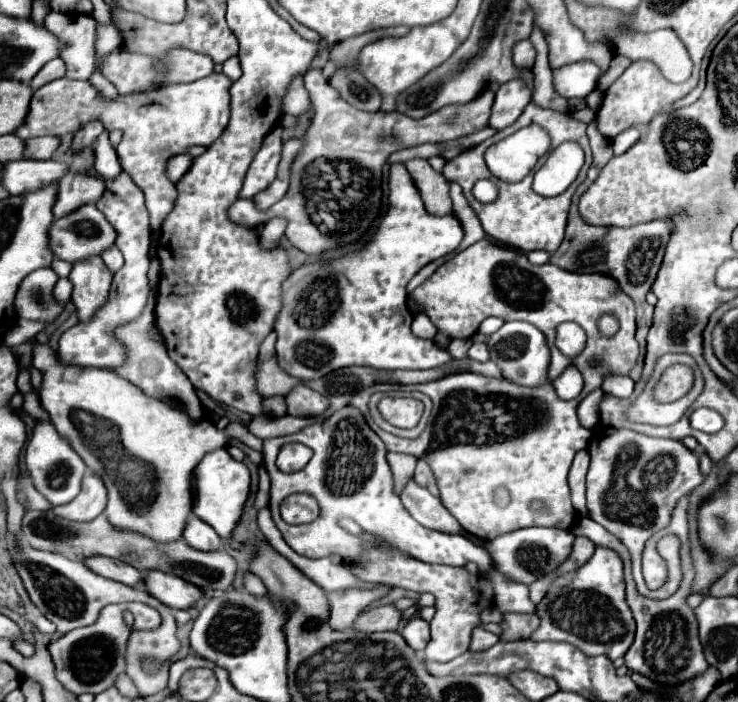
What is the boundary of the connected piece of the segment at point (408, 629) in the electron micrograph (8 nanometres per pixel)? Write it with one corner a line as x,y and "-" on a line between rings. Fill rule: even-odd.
410,617
406,621
406,625
402,627
400,635
406,639
406,643
416,649
416,651
424,651
424,647
428,645
430,641
430,627
428,623
422,619
422,617

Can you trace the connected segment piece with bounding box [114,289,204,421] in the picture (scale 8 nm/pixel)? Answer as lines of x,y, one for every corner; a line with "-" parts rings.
156,289
150,291
148,295
148,303
142,311
142,315
126,325
120,325
114,329
114,337
118,343
124,345
126,349
126,363
120,365
118,369
114,369
116,375
120,375
122,379
130,381
132,385
140,387
148,397
156,397
156,399
166,399
170,397
172,401
176,403
182,403
186,405
188,409
188,415
190,419
194,421
200,421
204,417
204,409
202,409
202,403
200,399
196,397
196,389
194,385
190,383
190,379
182,373
182,369
178,369
178,365
168,357
164,345
158,345
154,339
150,339
150,329
154,325
154,307
156,307

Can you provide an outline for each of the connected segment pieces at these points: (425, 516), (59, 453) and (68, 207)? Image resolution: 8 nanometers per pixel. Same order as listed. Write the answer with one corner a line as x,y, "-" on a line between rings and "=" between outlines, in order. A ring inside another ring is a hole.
410,479
400,495
402,505
412,513
414,519
424,523
430,529
438,529
442,533
460,533
458,519
450,517
450,513
444,509
438,497
434,497
428,489
416,485
414,479
=
36,423
32,437
26,447
26,467
32,479
32,485
52,503
64,505
70,503
82,489
82,477
86,473
84,461
70,449
68,441
58,435
52,423
=
86,147
78,153
72,155
72,163
70,163
70,171
60,179
60,185
58,185
58,199
56,199
56,205
54,205
54,219
58,217
64,217
66,213
78,209
80,205
86,205
86,203
96,203
98,197
102,197
104,193
104,181
100,177
92,177
90,171
94,169
94,149
92,147

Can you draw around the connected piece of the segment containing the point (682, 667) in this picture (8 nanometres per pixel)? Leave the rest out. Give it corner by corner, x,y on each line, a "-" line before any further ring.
590,517
578,519
570,527
570,531
576,537
588,537
594,545
600,545
600,547
616,551
620,555
622,563
624,563
626,603
632,609
632,615
636,619
636,635
634,635
634,641
632,641
630,649
624,655
626,667
630,671
638,671
638,673
642,673
642,675
646,675
646,677
650,677
650,679
654,679
658,683
668,683
668,685
682,683
684,679
692,679
698,673
702,673
708,667
708,663
704,659
702,645
698,641
698,631
696,631
698,623
696,623
694,611
686,605
686,597
690,595
690,585
692,585
692,579
694,579
690,553
686,553
682,557
682,575
684,577
682,577
682,583
680,583
678,591
672,597
668,597
668,599
648,599
648,597
638,593
636,583
632,579
632,573
630,573
630,555
626,553
626,547
612,533
602,529
602,525
598,525

